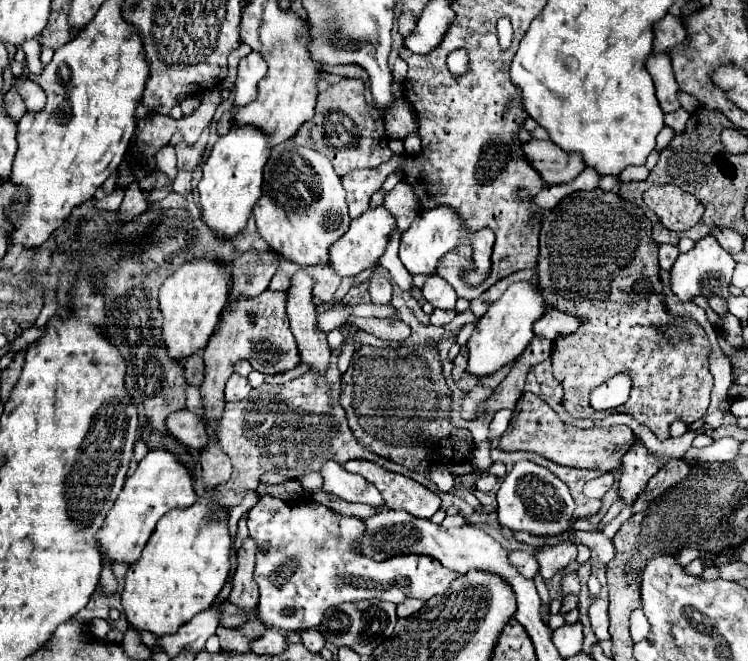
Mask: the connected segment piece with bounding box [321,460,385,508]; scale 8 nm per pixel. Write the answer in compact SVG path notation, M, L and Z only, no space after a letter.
M335 460L323 462L321 476L323 476L323 486L321 488L327 494L339 496L345 502L363 502L363 504L377 506L377 508L381 508L385 504L381 494L373 488L371 482L365 482L365 478L347 472Z

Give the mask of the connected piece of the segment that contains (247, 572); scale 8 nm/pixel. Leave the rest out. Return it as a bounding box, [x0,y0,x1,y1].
[229,538,257,614]

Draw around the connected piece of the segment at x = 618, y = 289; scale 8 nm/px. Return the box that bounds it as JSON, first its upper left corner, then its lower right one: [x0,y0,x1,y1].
[539,188,711,440]

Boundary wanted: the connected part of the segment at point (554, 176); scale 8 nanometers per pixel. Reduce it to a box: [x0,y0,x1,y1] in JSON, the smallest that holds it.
[523,140,585,184]

